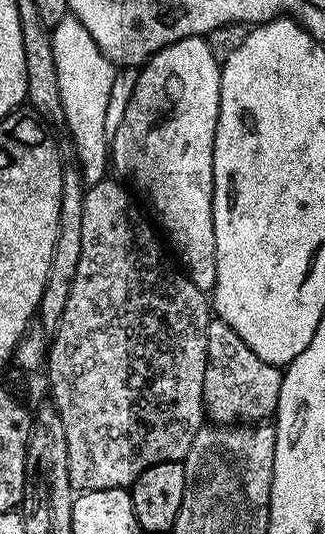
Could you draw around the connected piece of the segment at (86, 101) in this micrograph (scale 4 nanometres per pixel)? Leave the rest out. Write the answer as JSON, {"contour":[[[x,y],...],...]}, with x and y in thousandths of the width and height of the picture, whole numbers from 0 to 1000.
{"contour":[[[200,30],[154,60],[182,174],[194,191],[200,238],[215,245],[252,330],[286,333],[295,320],[332,322],[342,275],[329,215],[342,210],[338,174],[357,124],[292,84],[246,39]]]}

